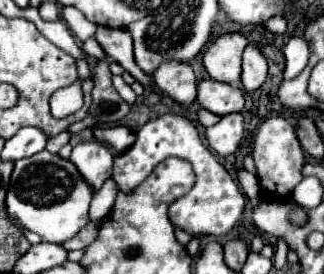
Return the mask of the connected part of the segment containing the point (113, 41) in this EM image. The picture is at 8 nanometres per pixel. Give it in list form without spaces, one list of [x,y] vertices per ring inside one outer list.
[[[97,27],[95,31],[95,39],[97,43],[103,47],[105,55],[109,59],[113,59],[115,63],[119,63],[125,71],[129,71],[139,83],[143,85],[151,85],[151,77],[145,75],[135,59],[133,59],[133,43],[131,43],[131,35],[127,29],[111,29],[111,27]]]

